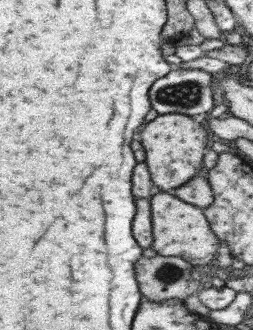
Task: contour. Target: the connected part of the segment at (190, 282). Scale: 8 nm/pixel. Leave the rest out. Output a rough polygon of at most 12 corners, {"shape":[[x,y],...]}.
{"shape":[[176,256],[137,263],[154,302],[198,292],[203,273]]}

